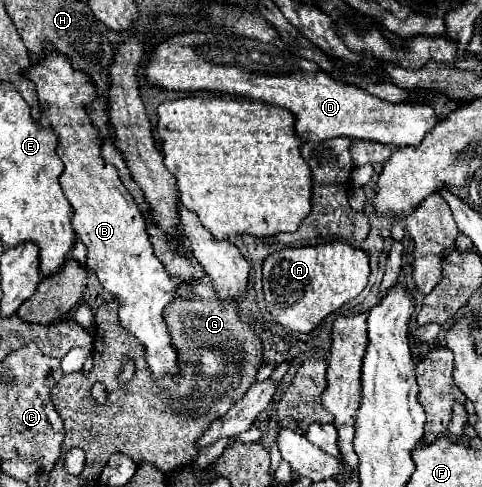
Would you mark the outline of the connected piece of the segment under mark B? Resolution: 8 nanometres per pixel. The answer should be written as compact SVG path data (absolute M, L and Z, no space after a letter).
M48 54L44 62L32 64L24 76L36 84L42 114L58 136L56 154L64 162L60 186L74 208L74 232L88 248L86 268L96 272L100 284L120 302L118 318L122 326L126 326L126 330L144 344L152 376L162 378L164 374L176 374L176 350L172 348L172 338L162 320L162 310L172 302L176 282L154 256L144 218L136 202L130 198L130 192L120 182L116 168L106 166L100 156L100 132L90 124L84 110L86 102L96 98L96 88L88 76L72 70L68 60L60 58L60 54Z

